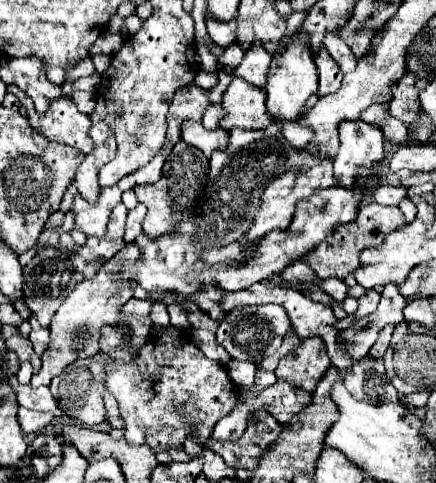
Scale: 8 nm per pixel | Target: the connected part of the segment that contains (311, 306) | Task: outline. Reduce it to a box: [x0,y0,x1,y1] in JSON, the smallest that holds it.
[222,282,354,374]

